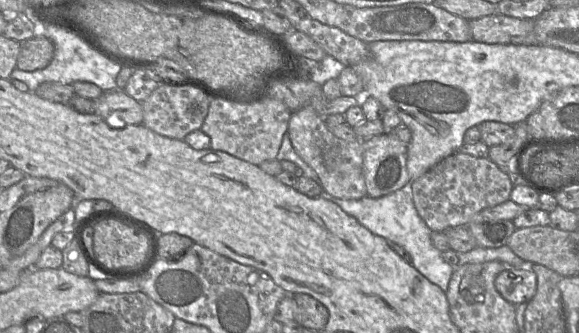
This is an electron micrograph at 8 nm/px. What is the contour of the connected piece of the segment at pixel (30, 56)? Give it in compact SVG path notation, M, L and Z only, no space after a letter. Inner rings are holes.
M36 35L21 44L16 69L33 72L47 67L54 56L54 44L43 35Z

